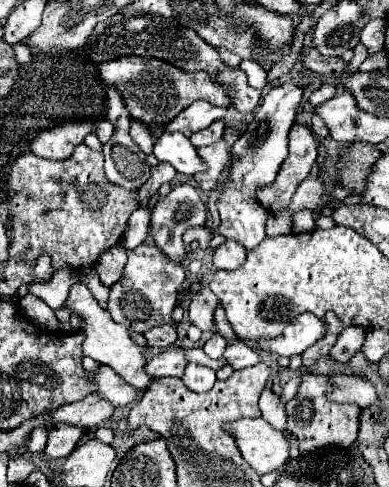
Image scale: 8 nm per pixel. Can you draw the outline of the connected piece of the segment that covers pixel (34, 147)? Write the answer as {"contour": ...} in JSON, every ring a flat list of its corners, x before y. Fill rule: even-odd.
{"contour":[[78,120,78,122,67,122,63,126,51,128,41,132,31,142,31,152,41,158,51,160,65,160,73,154,75,146,83,142,87,134,97,134,101,142,107,142,113,134,113,124,109,120,103,120,99,124,93,124,90,120]]}

